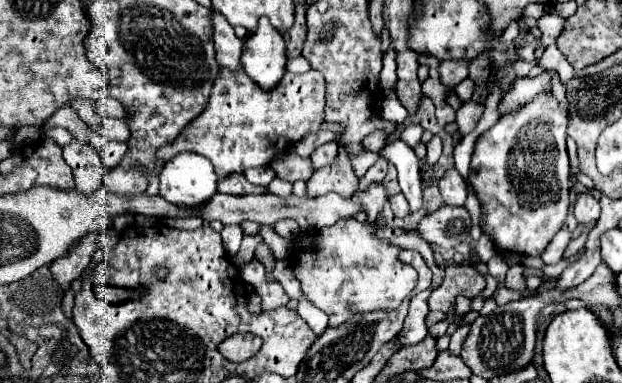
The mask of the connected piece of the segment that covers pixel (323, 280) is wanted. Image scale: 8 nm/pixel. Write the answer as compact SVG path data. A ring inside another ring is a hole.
M341 219L319 231L319 251L295 255L293 271L301 281L303 295L329 315L329 327L337 327L357 313L395 309L417 283L417 271L397 259L399 247L373 237L375 227L355 219Z

